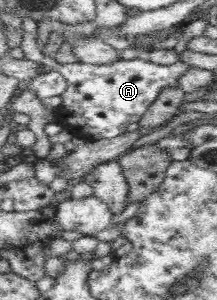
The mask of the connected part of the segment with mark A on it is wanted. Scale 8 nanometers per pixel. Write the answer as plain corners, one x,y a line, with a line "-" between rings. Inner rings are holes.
19,17
23,24
24,55
27,59
61,73
66,79
68,87
61,97
61,107
53,110
61,127
67,129
74,137
86,141
101,141
101,139
115,139
125,135
125,129
132,123
139,123
149,111
151,105
157,103
157,98
165,89
179,89
181,77
185,77
191,70
196,70
186,61
179,60
173,65
157,65
145,58
121,60
105,65
73,63
61,64
54,55
45,55
37,48
37,24
32,17

